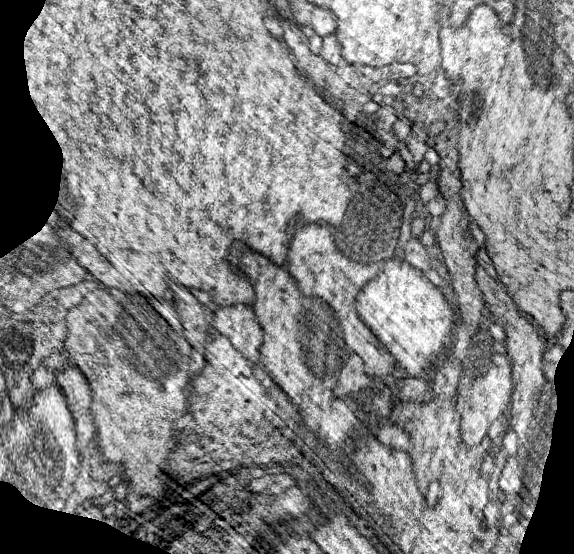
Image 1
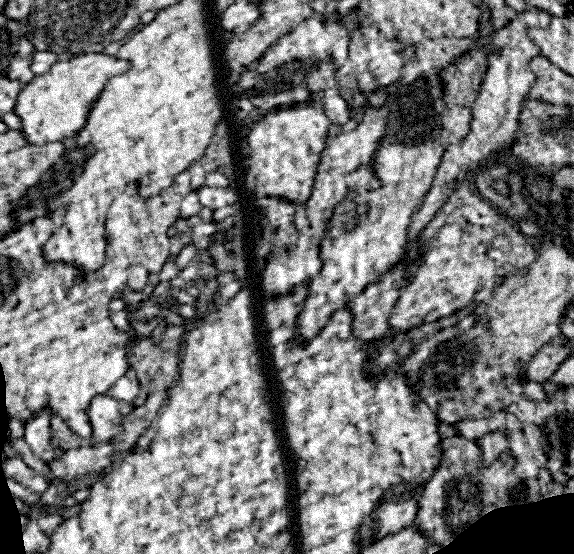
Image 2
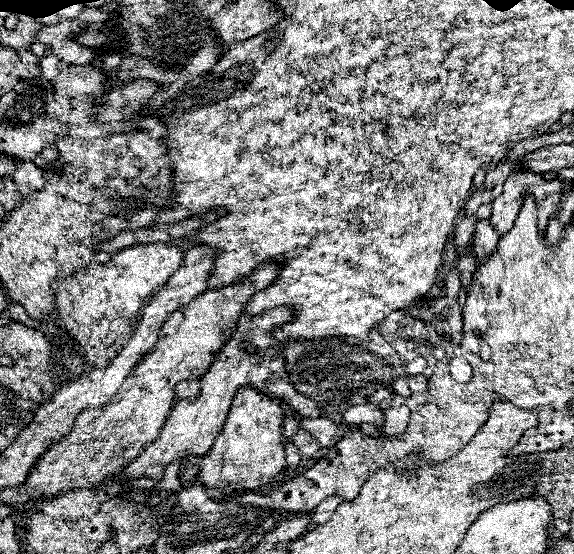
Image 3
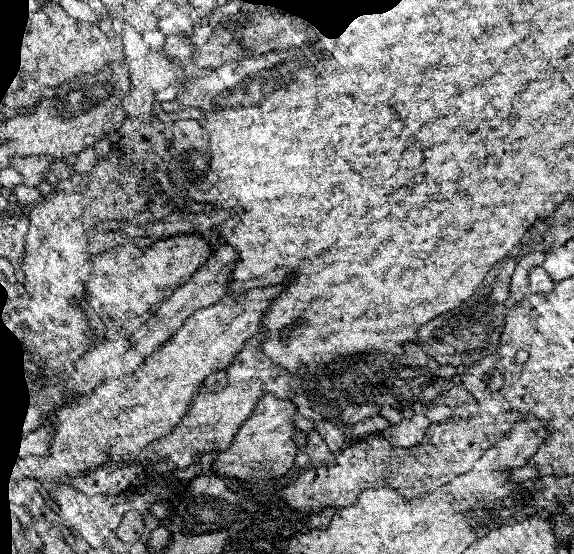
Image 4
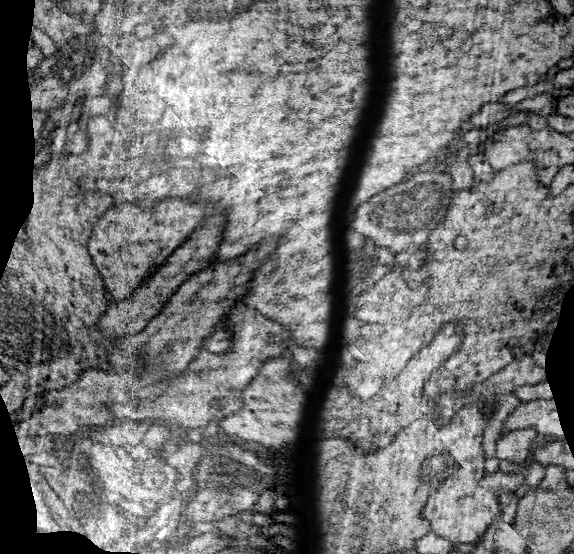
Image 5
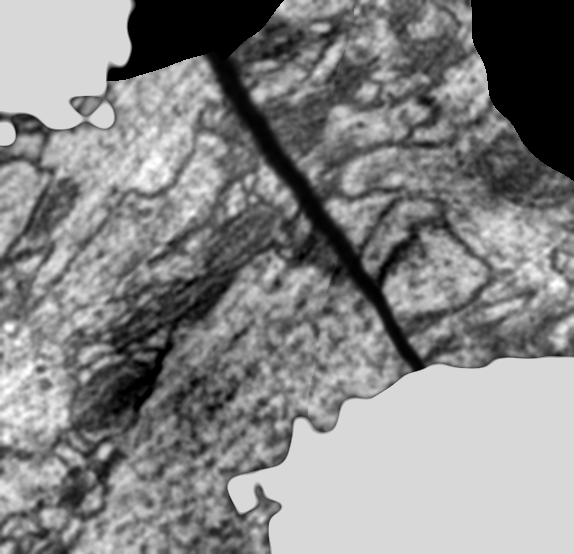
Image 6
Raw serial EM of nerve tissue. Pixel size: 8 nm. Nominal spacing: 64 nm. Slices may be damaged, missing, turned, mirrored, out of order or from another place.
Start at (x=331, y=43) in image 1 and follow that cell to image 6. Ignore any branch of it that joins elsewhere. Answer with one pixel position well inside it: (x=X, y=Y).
(x=76, y=461)

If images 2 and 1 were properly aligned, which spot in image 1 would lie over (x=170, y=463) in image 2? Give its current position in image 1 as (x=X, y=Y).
(x=240, y=23)

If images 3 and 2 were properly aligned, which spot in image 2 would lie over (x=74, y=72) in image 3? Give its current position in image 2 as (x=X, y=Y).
(x=531, y=469)

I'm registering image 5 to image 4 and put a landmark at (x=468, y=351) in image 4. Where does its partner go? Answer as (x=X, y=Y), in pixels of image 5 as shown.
(x=404, y=232)

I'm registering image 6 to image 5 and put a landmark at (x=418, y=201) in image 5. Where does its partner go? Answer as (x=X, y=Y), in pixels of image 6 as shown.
(x=109, y=399)

